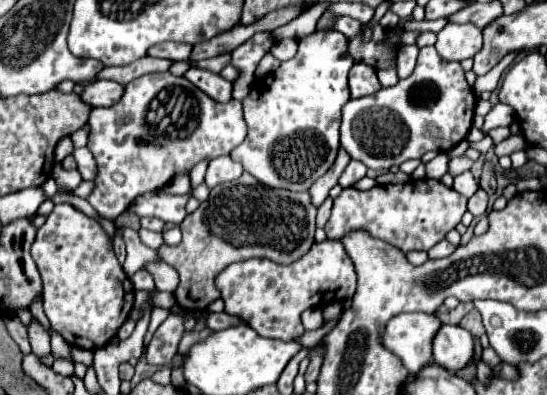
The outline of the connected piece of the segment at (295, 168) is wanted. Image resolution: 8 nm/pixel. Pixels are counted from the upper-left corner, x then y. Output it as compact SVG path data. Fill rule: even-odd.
M330 30L330 32L312 32L310 36L302 38L298 42L298 54L292 60L282 62L280 68L274 74L270 74L270 76L266 76L262 80L256 80L252 84L250 94L242 100L242 104L244 104L244 120L248 124L248 136L246 136L246 140L240 146L236 146L232 150L230 156L236 162L240 162L246 172L250 172L254 178L258 178L258 182L262 182L262 184L266 184L270 188L284 188L284 190L292 190L292 192L306 192L322 174L326 174L326 170L334 164L334 160L338 156L338 150L340 150L340 132L338 132L338 128L340 128L340 118L342 118L342 106L350 100L350 88L348 88L346 78L348 78L348 72L350 72L352 66L354 66L354 58L350 58L348 40L344 38L344 34L338 34L336 30Z

